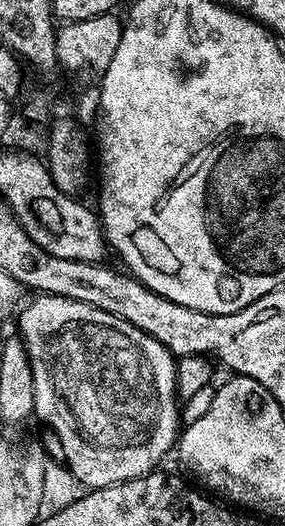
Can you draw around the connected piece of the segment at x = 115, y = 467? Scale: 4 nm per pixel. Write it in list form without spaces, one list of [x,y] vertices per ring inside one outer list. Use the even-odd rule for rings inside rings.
[[[52,294],[32,298],[35,299],[18,311],[18,337],[23,339],[29,357],[34,356],[35,362],[55,371],[56,385],[63,389],[71,418],[80,431],[95,434],[91,442],[99,446],[99,458],[75,458],[79,466],[75,466],[73,476],[86,488],[96,490],[152,473],[170,450],[172,453],[181,433],[181,406],[175,388],[176,355],[153,340],[153,336],[141,332],[141,328],[101,312],[101,308]]]

